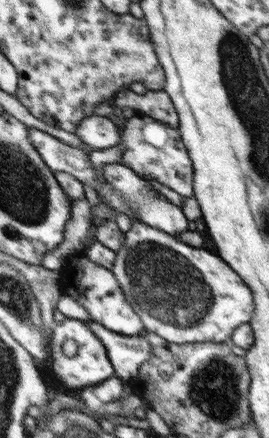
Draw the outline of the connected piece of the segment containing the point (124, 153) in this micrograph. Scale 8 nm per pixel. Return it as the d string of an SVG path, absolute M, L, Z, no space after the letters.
M134 115L125 118L124 126L119 128L122 143L110 149L94 150L89 155L95 165L101 182L106 182L103 177L103 165L111 163L124 164L133 169L141 178L153 177L170 187L185 198L193 198L194 194L194 162L188 154L180 136L179 128L170 127L146 115Z

